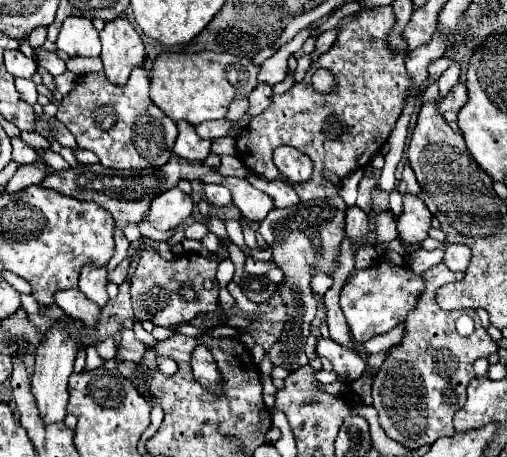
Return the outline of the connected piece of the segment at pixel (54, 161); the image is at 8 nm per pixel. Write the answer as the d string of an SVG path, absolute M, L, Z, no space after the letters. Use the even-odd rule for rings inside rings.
M49 150L49 156L43 156L43 160L53 168L53 170L69 170L69 164L61 158L61 154Z

